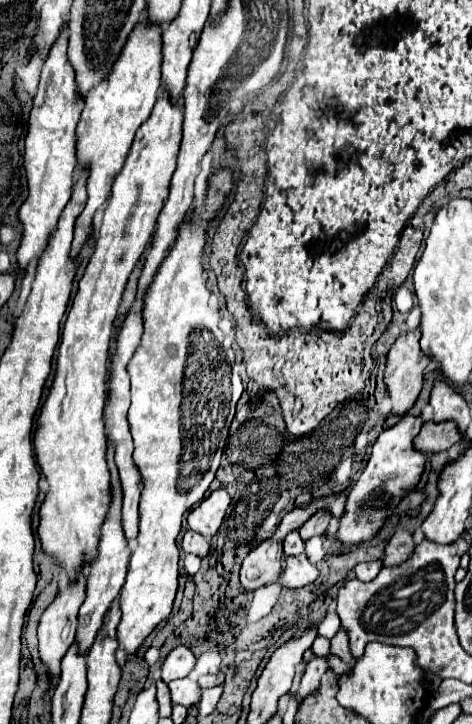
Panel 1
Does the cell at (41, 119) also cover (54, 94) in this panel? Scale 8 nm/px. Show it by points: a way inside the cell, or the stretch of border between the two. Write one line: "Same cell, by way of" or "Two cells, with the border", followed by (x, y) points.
Same cell, by way of (53, 116)

